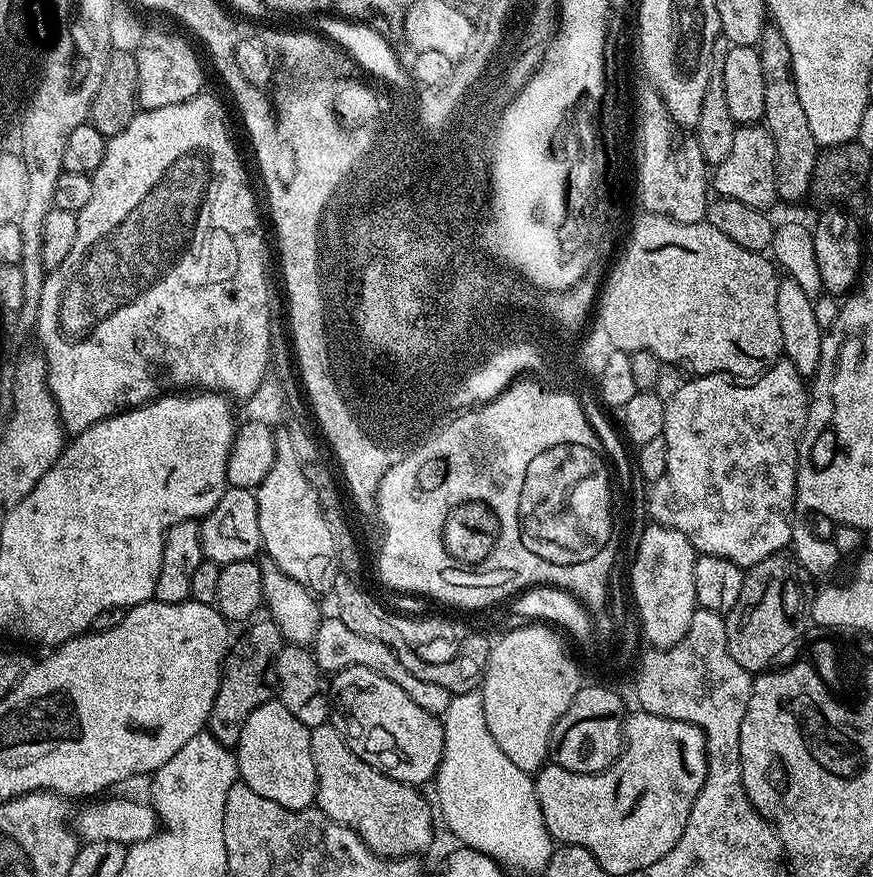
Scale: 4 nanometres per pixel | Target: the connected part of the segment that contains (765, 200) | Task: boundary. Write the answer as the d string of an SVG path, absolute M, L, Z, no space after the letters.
M763 123L737 127L730 154L726 154L724 161L715 165L710 184L717 197L746 202L746 206L768 210L772 203L777 203L774 138Z

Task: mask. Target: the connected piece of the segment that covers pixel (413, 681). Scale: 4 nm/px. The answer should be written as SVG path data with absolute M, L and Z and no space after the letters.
M335 614L325 615L321 619L318 634L310 646L312 656L325 674L335 674L350 666L366 666L366 670L374 670L374 674L382 674L382 678L390 678L394 686L402 686L402 690L406 690L406 694L410 694L410 698L414 698L414 702L418 702L418 706L422 706L426 714L440 718L443 717L446 706L450 706L453 697L450 690L410 674L410 670L406 670L406 666L398 662L394 650L390 650L386 642L378 642L378 638L366 638L363 634L348 629Z

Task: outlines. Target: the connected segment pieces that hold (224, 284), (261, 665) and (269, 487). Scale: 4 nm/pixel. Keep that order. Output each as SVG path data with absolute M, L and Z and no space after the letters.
M201 94L190 98L186 102L178 102L174 106L162 106L161 108L149 108L137 111L136 117L122 130L117 136L111 137L106 146L106 154L102 158L102 166L98 166L96 172L91 173L92 193L90 202L82 206L82 210L76 213L78 222L78 234L74 234L74 246L70 246L70 254L66 254L62 266L51 269L45 275L44 285L42 286L42 298L38 306L36 315L36 326L34 335L40 339L39 351L44 357L44 365L48 367L48 389L52 392L52 397L56 399L56 405L60 411L60 421L64 424L69 433L75 434L84 432L90 426L94 426L99 420L104 420L108 416L115 416L118 412L127 412L130 408L138 408L148 401L171 393L173 390L196 390L204 389L227 394L233 401L239 402L247 398L255 397L258 386L269 375L268 359L272 356L272 308L268 305L268 268L265 254L268 250L264 245L264 228L260 225L260 216L252 212L252 188L248 185L248 172L244 169L244 164L240 161L240 156L236 153L236 144L232 141L232 136L228 133L228 128L224 125L224 108L212 96Z
M271 618L263 619L249 623L245 627L249 628L237 640L235 637L234 643L229 647L228 657L224 660L224 673L220 676L218 694L214 698L214 706L206 725L206 731L215 740L222 742L222 746L230 749L235 749L242 738L242 726L246 726L246 718L250 718L250 714L254 714L258 706L269 703L278 692L276 659L286 641Z
M285 430L276 432L276 457L270 474L255 489L256 501L258 502L258 524L262 530L263 551L267 559L273 560L281 570L294 582L302 582L309 592L313 594L331 593L334 586L334 578L337 573L336 548L333 548L334 532L333 525L324 525L326 518L321 515L316 505L316 496L313 495L315 488L306 480L305 468L298 463L297 455L294 454L293 439Z

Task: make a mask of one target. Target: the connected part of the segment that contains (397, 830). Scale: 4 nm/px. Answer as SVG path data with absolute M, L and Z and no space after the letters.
M329 722L313 728L310 731L310 754L314 758L314 766L316 767L316 804L321 812L325 812L334 822L338 822L342 826L346 826L350 830L354 830L362 838L362 842L367 846L370 851L375 852L378 856L385 858L416 858L424 852L432 844L432 812L434 816L434 808L424 801L424 796L419 787L411 784L403 784L394 778L390 778L385 772L379 772L374 766L370 766L362 758L358 758L358 754L354 754L354 750L350 750L350 746L346 742L346 738L336 729L335 723Z

